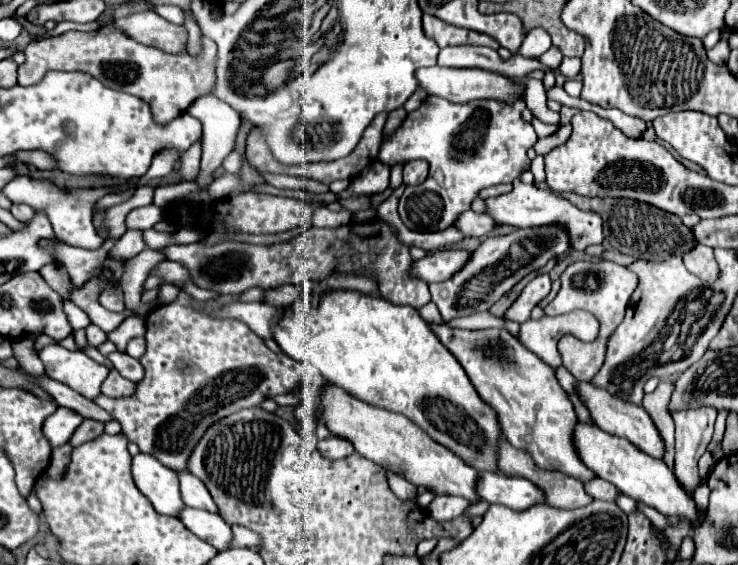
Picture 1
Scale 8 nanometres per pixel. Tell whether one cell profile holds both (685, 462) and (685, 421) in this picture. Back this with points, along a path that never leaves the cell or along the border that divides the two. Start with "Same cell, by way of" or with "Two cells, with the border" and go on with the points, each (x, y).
Same cell, by way of (687, 442)

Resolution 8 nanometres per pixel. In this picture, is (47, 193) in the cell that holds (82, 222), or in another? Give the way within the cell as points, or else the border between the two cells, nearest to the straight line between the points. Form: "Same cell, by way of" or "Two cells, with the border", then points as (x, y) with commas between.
Same cell, by way of (85, 216), (76, 213)

